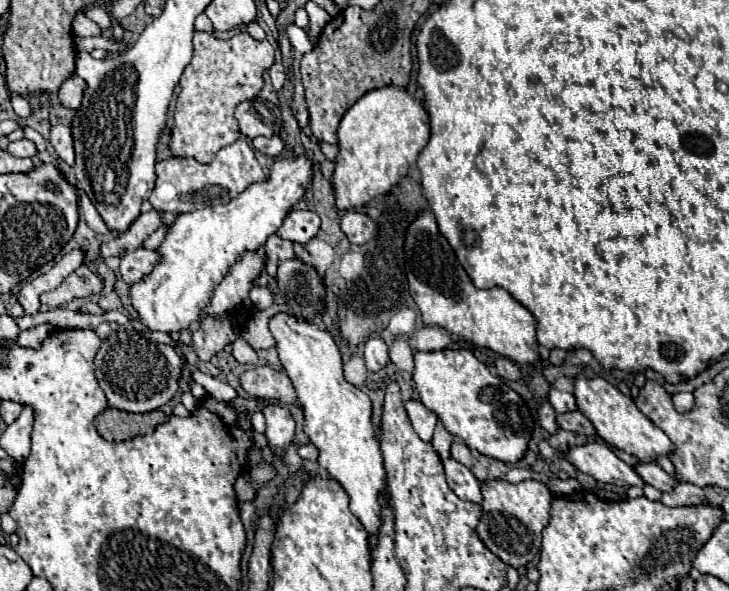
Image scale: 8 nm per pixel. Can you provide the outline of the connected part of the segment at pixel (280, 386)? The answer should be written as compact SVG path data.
M255 366L251 370L245 370L239 376L241 388L251 396L259 400L277 400L283 406L301 406L295 388L285 372L273 370L271 366Z

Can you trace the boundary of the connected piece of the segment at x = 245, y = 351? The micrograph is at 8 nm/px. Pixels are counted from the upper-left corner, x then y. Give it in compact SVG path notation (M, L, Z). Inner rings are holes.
M237 338L233 342L233 356L239 364L251 364L251 366L257 364L257 360L259 360L257 352L251 346L247 346L247 342L243 338Z

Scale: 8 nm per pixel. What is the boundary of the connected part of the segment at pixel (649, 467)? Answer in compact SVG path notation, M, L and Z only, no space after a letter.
M639 462L633 468L643 478L645 484L651 484L651 486L655 486L661 492L669 492L675 486L675 480L663 468L659 468L657 464L641 464Z

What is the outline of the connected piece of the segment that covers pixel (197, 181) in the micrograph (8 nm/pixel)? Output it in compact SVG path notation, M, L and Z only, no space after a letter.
M237 140L221 148L215 154L213 162L209 164L201 164L195 158L171 156L167 160L161 160L155 166L155 172L157 172L157 184L149 196L149 202L157 212L173 212L173 214L193 212L197 208L215 204L227 204L227 200L233 200L235 196L239 196L239 192L247 190L251 184L263 182L267 178L255 158L253 148L249 148L245 140Z

